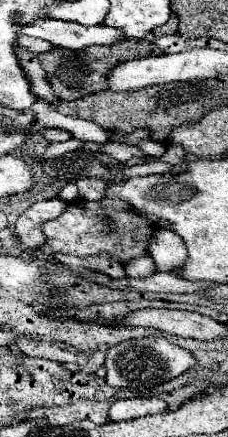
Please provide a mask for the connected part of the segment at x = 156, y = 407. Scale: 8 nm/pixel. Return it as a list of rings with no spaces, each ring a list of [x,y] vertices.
[[[151,396],[151,398],[125,398],[125,400],[115,400],[109,410],[109,420],[133,420],[149,414],[159,414],[165,412],[167,404],[165,400]]]

